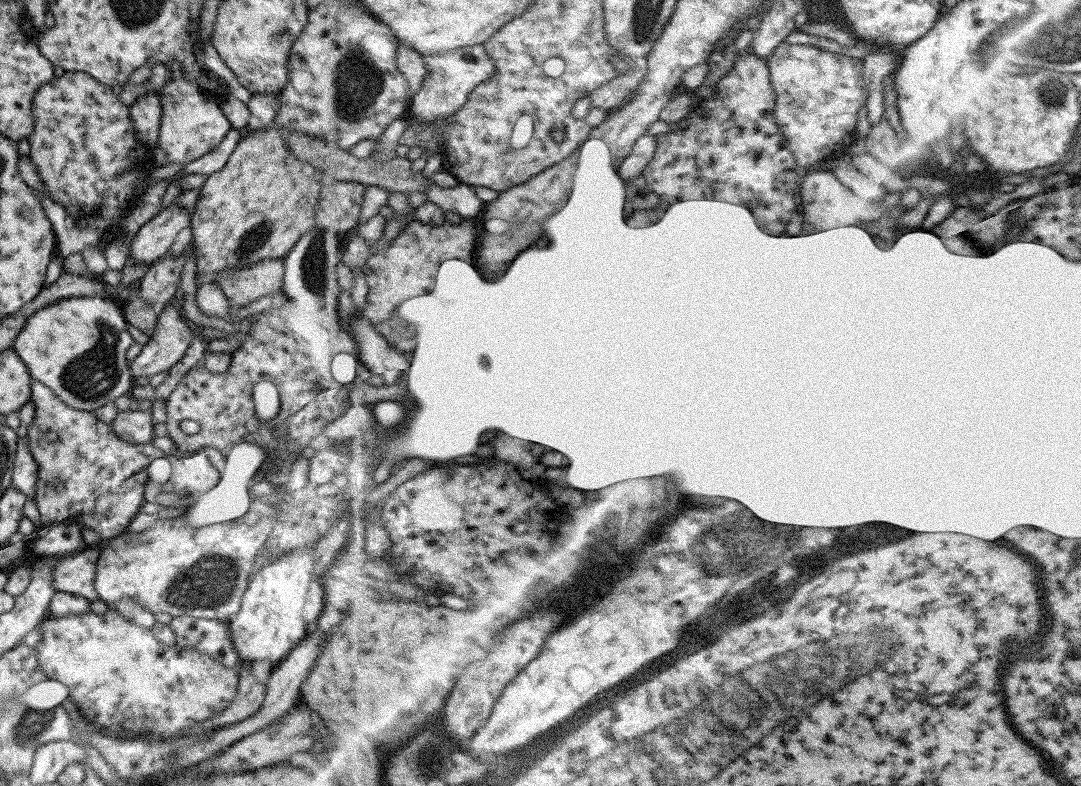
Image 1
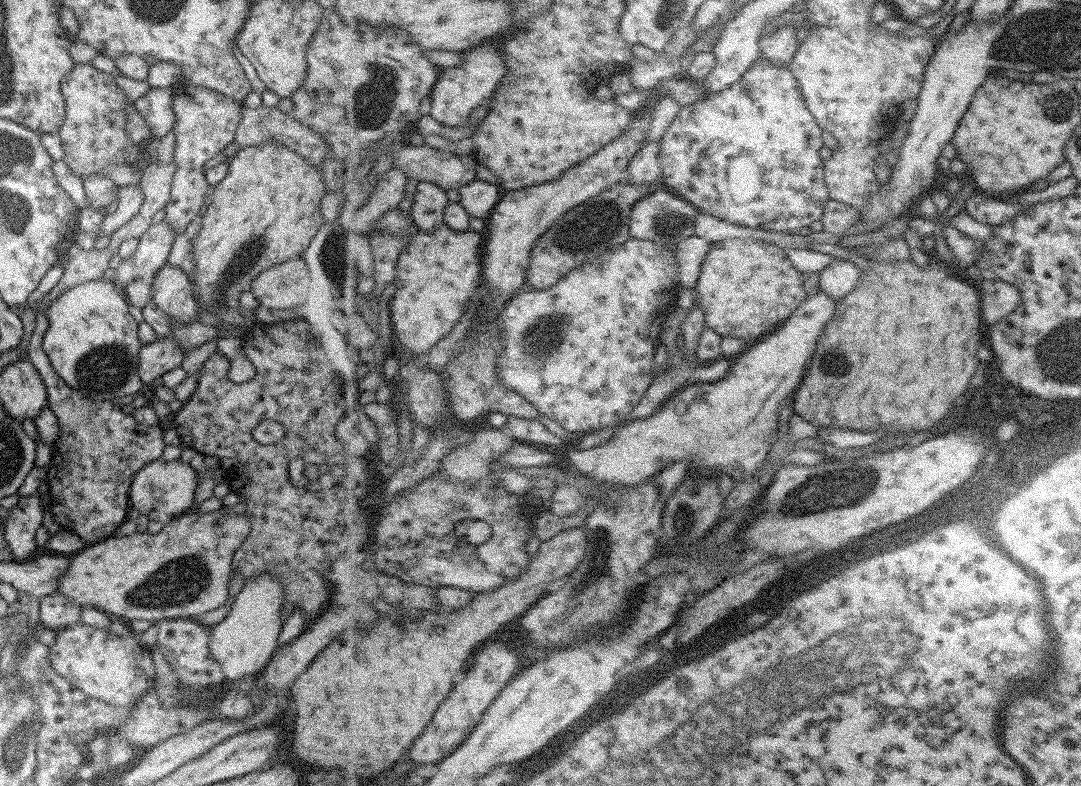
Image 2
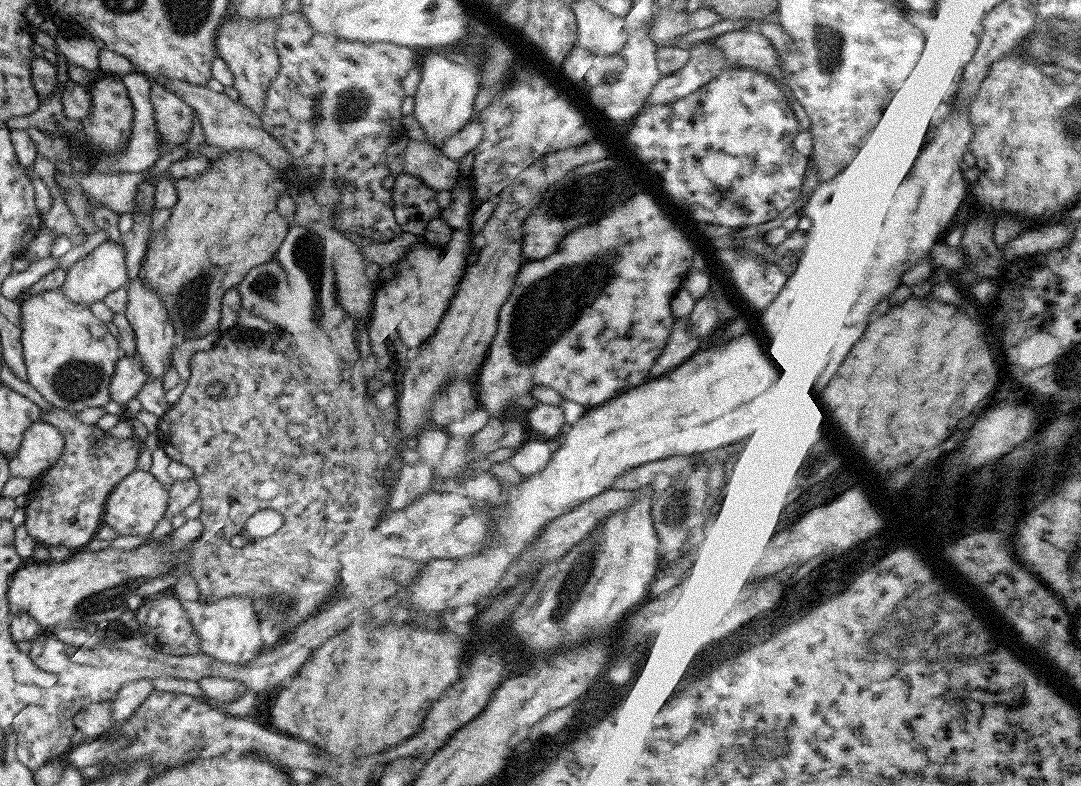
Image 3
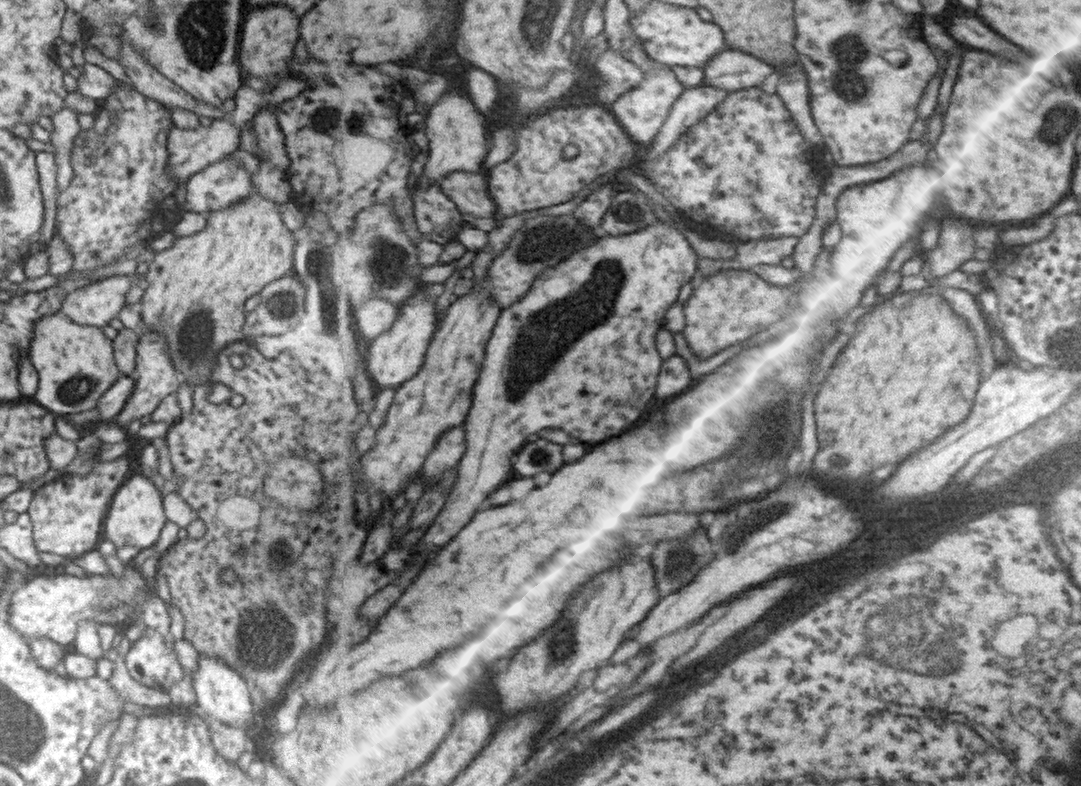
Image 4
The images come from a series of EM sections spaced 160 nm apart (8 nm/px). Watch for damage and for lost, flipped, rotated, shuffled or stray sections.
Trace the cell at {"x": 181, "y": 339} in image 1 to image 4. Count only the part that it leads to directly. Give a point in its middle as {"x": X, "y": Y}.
{"x": 111, "y": 402}

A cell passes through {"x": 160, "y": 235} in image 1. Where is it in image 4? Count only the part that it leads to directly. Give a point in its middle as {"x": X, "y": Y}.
{"x": 97, "y": 304}

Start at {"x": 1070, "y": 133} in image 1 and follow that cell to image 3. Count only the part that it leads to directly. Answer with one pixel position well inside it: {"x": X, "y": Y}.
{"x": 1030, "y": 138}

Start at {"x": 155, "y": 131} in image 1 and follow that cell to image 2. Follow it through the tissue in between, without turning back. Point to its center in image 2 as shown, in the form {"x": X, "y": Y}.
{"x": 157, "y": 107}

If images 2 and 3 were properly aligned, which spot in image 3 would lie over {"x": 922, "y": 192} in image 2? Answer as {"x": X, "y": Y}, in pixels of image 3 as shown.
{"x": 945, "y": 203}

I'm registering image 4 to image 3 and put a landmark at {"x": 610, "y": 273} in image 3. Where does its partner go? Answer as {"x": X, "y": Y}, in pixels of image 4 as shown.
{"x": 592, "y": 313}

